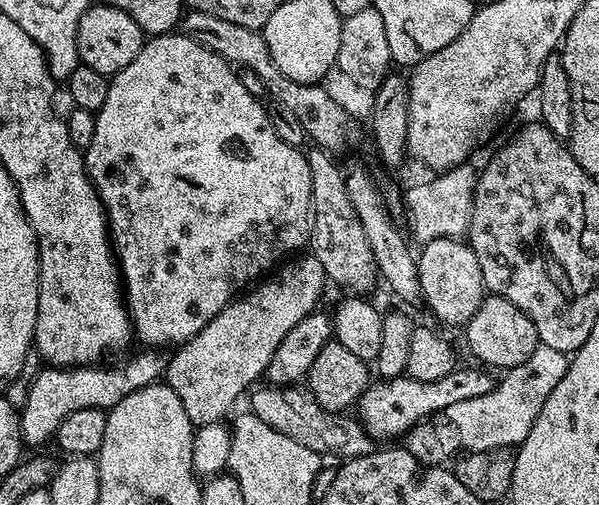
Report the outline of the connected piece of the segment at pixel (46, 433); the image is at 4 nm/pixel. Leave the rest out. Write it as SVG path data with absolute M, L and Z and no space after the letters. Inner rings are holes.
M145 347L140 350L121 369L121 381L113 377L109 381L109 373L102 367L82 365L80 367L45 367L34 381L28 382L25 390L25 403L20 406L21 439L26 446L41 445L57 432L59 423L67 419L75 411L84 409L114 409L131 391L139 391L148 385L158 384L165 376L165 368L169 366L169 357L160 348Z

